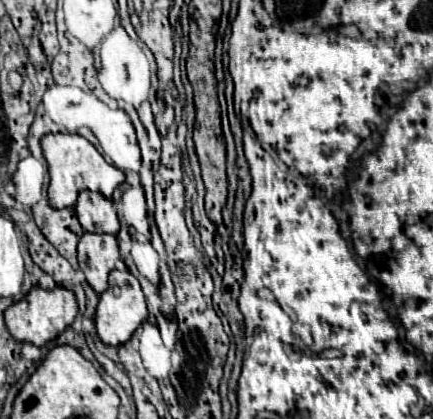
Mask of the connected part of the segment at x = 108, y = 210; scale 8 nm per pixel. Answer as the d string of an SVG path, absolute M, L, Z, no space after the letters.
M82 190L78 194L78 202L76 202L74 210L76 210L76 216L84 230L98 232L98 234L102 234L102 232L118 234L118 230L120 230L120 222L118 222L112 202L106 196L102 196L100 192Z

